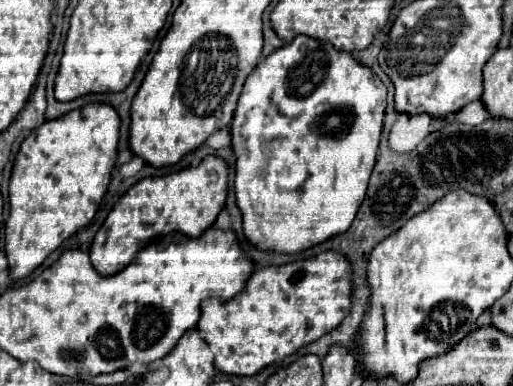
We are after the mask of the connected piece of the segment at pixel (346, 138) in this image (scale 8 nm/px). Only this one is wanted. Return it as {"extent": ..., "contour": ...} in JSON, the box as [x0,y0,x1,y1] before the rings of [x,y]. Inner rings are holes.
{"extent":[229,35,387,255],"contour":[[[305,35],[295,37],[293,43],[283,45],[257,63],[245,81],[229,127],[235,153],[235,201],[243,215],[245,239],[253,247],[295,255],[349,229],[375,165],[387,105],[385,97],[387,89],[379,77],[369,67],[357,63],[351,53],[337,51],[333,45],[323,45]],[[337,117],[343,121],[339,133],[321,133],[319,125],[337,125]],[[313,149],[321,149],[327,155],[311,157]]]}

